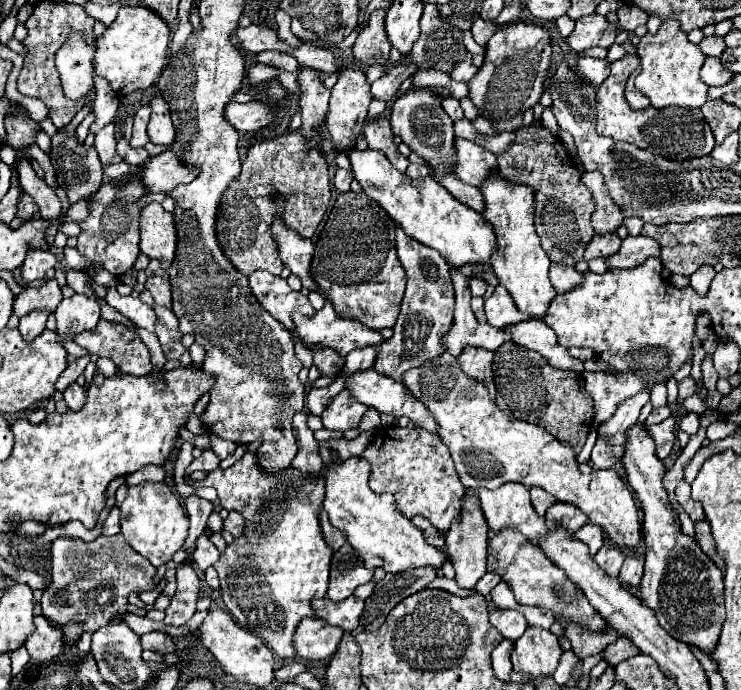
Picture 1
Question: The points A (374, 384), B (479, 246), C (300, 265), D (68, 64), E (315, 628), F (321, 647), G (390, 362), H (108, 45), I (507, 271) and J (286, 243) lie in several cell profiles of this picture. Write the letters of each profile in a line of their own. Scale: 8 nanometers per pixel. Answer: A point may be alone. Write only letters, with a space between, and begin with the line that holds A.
A
B
C J
D
E F
G
H
I

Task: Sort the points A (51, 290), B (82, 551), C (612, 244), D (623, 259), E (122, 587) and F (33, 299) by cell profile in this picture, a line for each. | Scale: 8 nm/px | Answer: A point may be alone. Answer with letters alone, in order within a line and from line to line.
A F
B E
C
D

